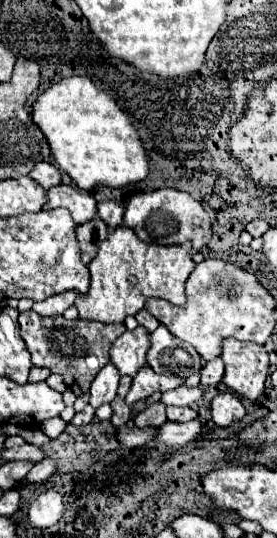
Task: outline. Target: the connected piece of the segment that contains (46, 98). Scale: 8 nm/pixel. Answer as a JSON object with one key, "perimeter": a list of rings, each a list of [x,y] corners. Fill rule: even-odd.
{"perimeter":[[[69,77],[51,85],[33,105],[33,121],[43,129],[61,171],[69,173],[83,191],[99,185],[119,189],[149,175],[147,151],[129,117],[87,77]]]}

